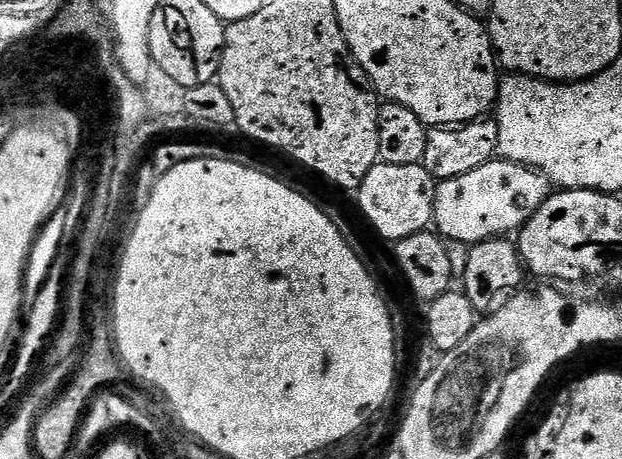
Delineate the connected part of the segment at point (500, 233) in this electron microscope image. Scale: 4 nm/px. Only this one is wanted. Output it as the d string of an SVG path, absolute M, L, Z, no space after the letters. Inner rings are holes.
M495 157L489 163L480 165L480 169L472 169L472 173L464 173L460 177L452 177L451 179L441 180L434 188L434 221L433 226L436 228L437 234L441 235L446 241L460 241L467 245L483 243L489 239L497 239L499 237L510 237L521 231L522 226L528 222L536 213L536 209L540 209L540 205L544 205L544 201L552 194L552 184L549 179L538 174L530 167L525 167L519 163L513 163L501 157Z

